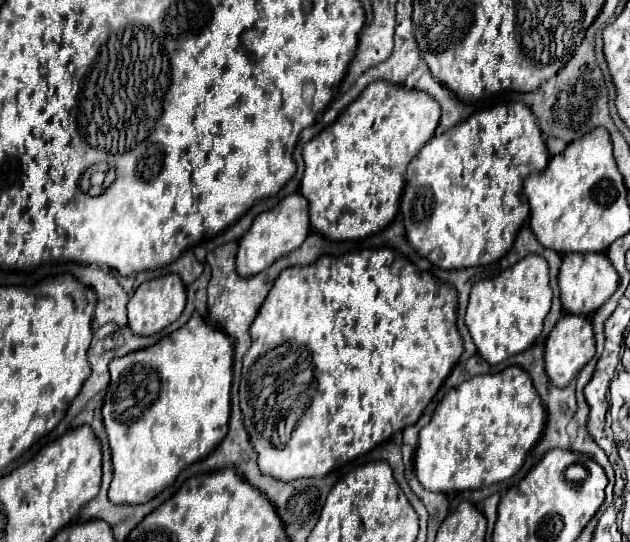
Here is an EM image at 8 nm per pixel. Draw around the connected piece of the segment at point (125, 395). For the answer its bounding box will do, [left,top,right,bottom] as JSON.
[102,315,234,503]

